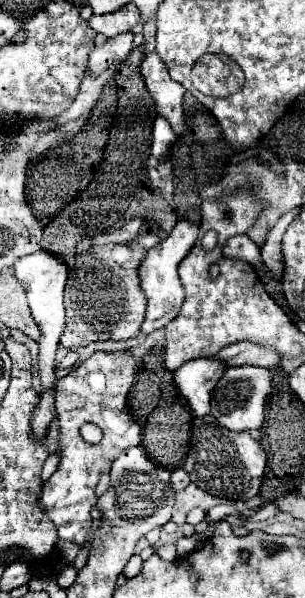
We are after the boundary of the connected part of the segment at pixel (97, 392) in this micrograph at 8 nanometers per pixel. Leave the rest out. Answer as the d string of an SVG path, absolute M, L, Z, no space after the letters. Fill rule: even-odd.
M130 350L122 352L96 352L82 364L74 366L56 386L56 412L58 412L58 440L56 450L60 464L50 480L44 484L40 498L44 500L46 514L58 528L58 536L76 544L84 544L90 532L90 510L94 502L94 488L104 470L110 470L110 462L122 452L122 448L138 446L142 442L142 426L128 412L128 392L136 380L138 362ZM94 422L102 428L104 438L98 444L88 444L80 438L80 426Z

